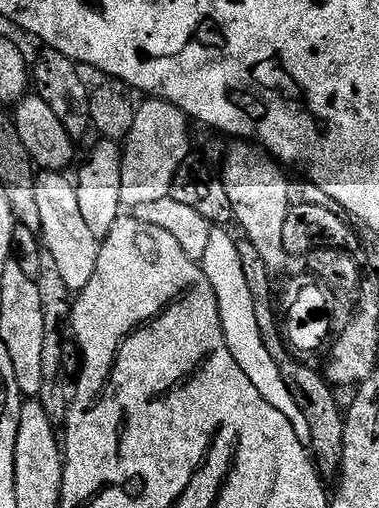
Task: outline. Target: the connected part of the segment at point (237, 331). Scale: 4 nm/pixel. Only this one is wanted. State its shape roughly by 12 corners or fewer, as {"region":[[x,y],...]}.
{"region":[[211,226],[200,261],[228,349],[260,397],[310,442],[260,337],[235,236]]}

